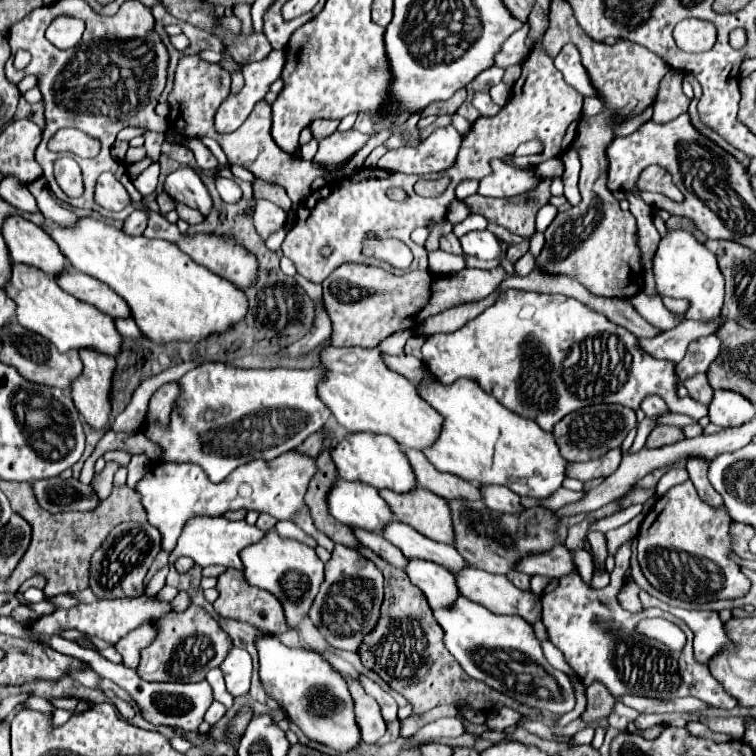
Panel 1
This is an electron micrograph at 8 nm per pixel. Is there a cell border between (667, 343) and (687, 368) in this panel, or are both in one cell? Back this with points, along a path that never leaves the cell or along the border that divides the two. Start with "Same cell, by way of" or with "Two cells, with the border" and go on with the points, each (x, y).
Two cells, with the border (676, 366), (684, 359), (687, 347), (691, 341), (714, 334)

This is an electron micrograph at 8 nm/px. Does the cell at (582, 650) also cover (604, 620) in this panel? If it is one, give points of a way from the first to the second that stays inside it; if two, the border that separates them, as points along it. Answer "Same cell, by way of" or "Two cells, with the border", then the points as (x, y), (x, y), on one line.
Same cell, by way of (592, 635)

